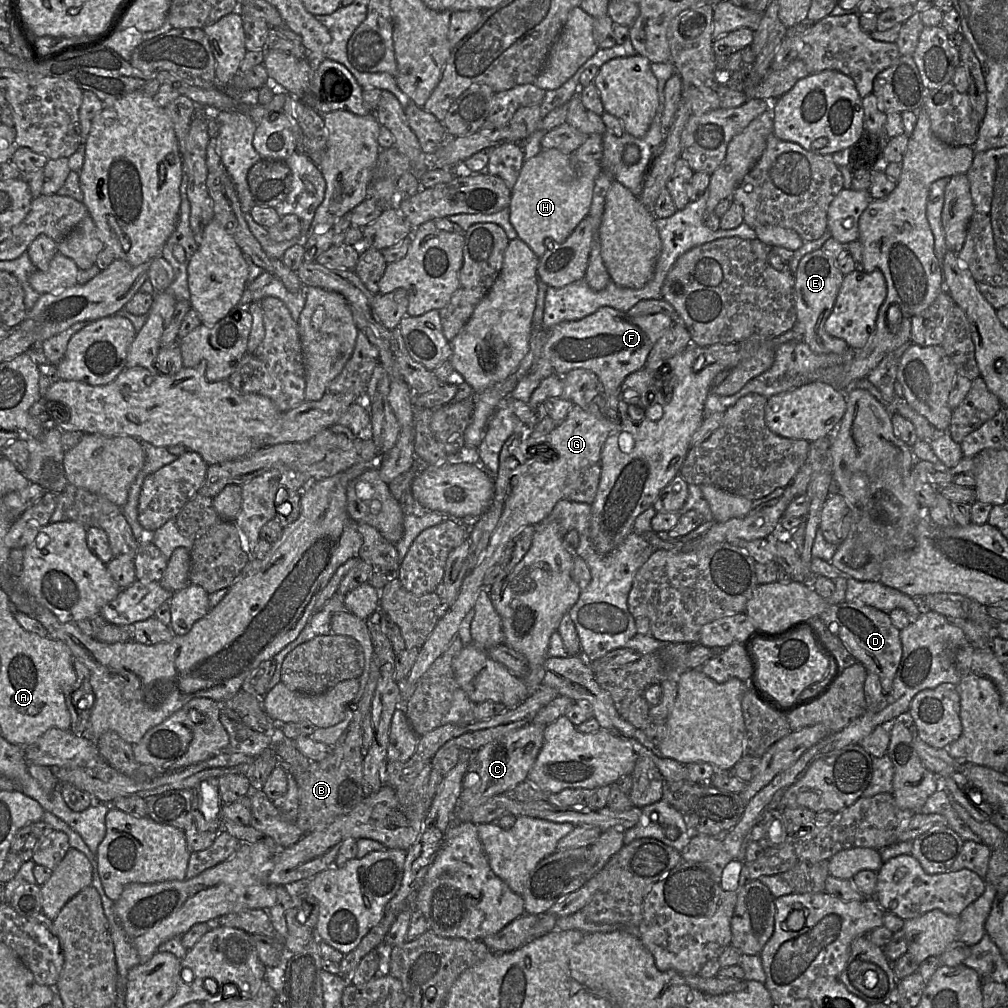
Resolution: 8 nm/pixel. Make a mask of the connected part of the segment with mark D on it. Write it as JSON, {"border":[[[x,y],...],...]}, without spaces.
{"border":[[[844,601],[827,608],[819,618],[842,641],[857,663],[879,677],[882,690],[889,694],[902,657],[900,630],[892,624],[889,615],[865,604]]]}

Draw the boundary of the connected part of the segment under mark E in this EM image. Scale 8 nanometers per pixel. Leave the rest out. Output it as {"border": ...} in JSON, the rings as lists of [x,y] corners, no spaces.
{"border":[[[822,249],[804,255],[794,274],[795,308],[797,322],[803,327],[803,341],[817,354],[842,354],[849,346],[842,339],[830,336],[824,327],[831,314],[844,275],[836,266],[836,260]]]}

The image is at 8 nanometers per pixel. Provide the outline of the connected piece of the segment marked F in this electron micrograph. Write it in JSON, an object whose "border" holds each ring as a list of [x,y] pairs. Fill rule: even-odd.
{"border":[[[603,306],[580,320],[561,322],[550,329],[548,339],[543,346],[544,355],[551,362],[556,374],[564,376],[573,369],[579,368],[590,370],[602,383],[604,393],[608,396],[616,396],[624,379],[645,366],[652,347],[673,323],[671,318],[665,314],[630,316],[627,312]]]}

